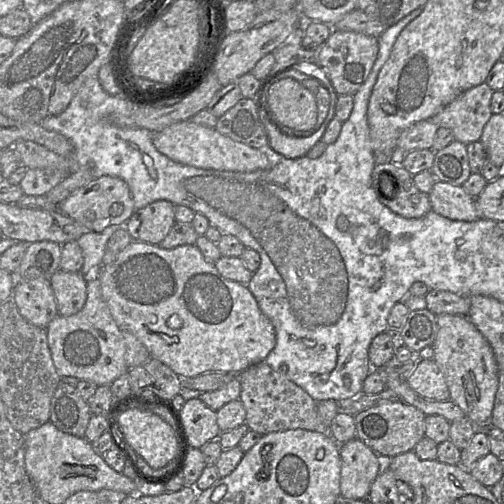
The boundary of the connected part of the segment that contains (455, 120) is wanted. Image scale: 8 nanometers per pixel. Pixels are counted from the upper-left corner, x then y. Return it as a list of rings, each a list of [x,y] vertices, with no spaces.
[[[485,82],[460,94],[431,120],[438,127],[449,128],[455,140],[464,144],[480,141],[491,116],[494,91]]]

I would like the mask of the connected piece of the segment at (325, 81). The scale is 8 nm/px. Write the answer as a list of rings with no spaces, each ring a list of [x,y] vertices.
[[[314,62],[317,68],[317,71],[309,73],[308,71],[304,71],[304,73],[309,74],[309,76],[313,76],[322,82],[322,84],[326,87],[330,95],[330,104],[328,114],[319,127],[317,131],[315,131],[311,135],[295,135],[292,133],[288,133],[285,130],[282,130],[280,126],[278,126],[272,119],[270,118],[268,112],[265,107],[261,104],[258,104],[258,114],[261,122],[264,124],[267,136],[268,136],[268,146],[271,151],[274,151],[274,155],[278,155],[278,159],[280,157],[285,158],[298,158],[301,156],[305,156],[307,152],[318,142],[321,140],[326,127],[330,123],[330,121],[335,116],[335,106],[338,94],[334,91],[329,78],[326,73],[322,69],[322,67]]]

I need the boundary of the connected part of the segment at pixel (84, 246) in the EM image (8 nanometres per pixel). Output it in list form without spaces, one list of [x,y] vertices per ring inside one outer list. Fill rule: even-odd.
[[[108,226],[102,232],[87,231],[77,240],[84,257],[80,270],[84,276],[93,274],[101,266],[106,244],[118,227]]]

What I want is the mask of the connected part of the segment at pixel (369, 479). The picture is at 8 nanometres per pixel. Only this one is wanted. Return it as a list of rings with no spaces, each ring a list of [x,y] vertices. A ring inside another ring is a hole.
[[[358,438],[340,444],[341,499],[363,500],[384,468],[384,460]]]

